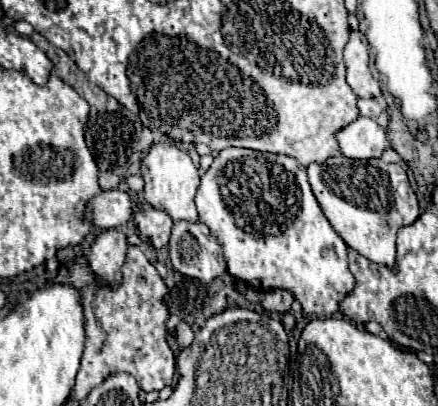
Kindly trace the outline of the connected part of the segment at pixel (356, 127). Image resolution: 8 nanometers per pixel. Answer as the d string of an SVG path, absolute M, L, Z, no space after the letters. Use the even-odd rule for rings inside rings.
M358 116L352 124L336 132L340 154L356 160L380 158L384 148L390 144L384 128L380 128L372 118Z

